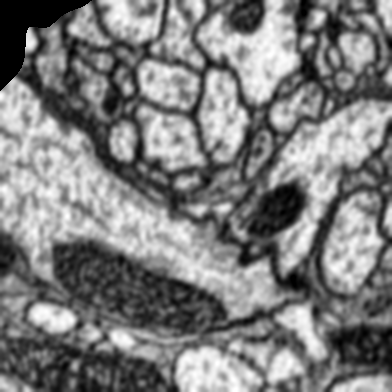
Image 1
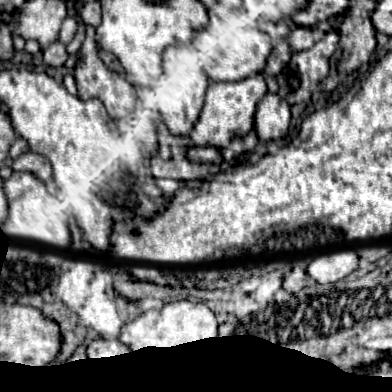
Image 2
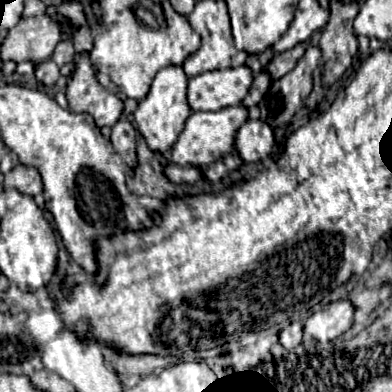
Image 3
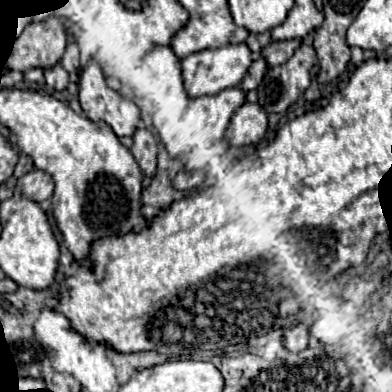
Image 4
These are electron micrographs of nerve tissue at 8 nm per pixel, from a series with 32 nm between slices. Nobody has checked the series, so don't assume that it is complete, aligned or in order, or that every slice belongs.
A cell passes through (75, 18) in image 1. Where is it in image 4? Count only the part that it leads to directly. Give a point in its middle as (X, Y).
(305, 16)

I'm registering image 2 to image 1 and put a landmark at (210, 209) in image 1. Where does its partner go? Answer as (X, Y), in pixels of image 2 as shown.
(186, 186)

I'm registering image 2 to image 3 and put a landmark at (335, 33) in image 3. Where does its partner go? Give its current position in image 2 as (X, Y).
(352, 24)

